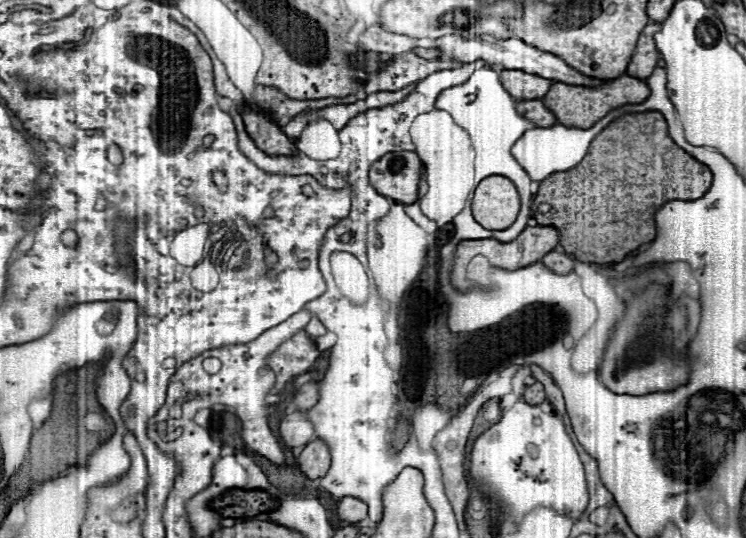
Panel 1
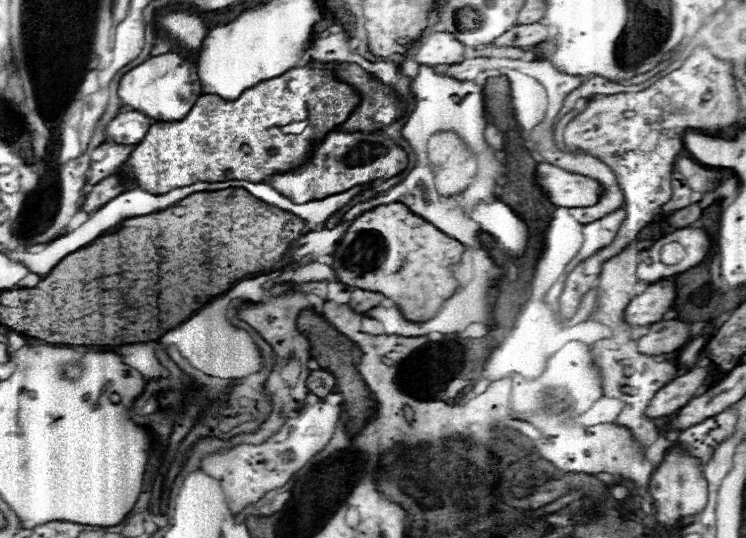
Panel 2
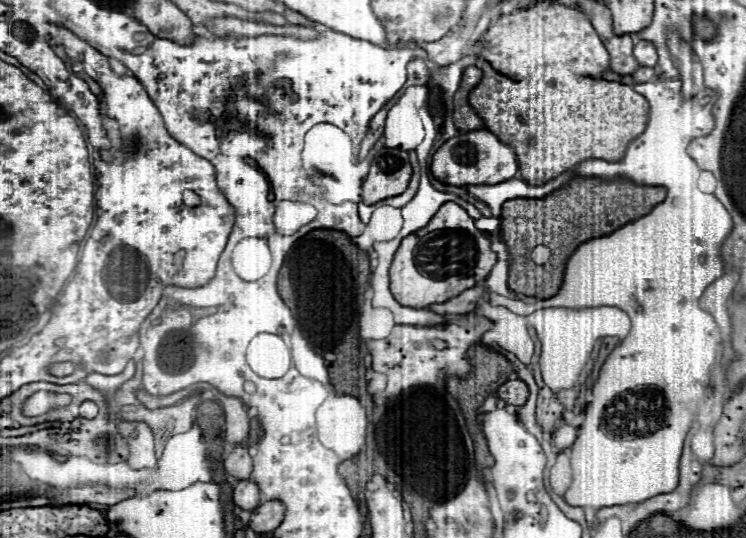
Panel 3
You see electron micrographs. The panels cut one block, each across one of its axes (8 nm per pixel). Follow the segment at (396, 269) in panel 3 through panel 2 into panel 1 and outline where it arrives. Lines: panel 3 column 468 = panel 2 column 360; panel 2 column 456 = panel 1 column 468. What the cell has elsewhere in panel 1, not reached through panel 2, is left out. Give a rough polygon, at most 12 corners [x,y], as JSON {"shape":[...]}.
{"shape":[[528,226],[514,242],[460,242],[452,284],[466,292],[466,264],[484,254],[500,268],[524,268],[558,246],[552,226]]}

